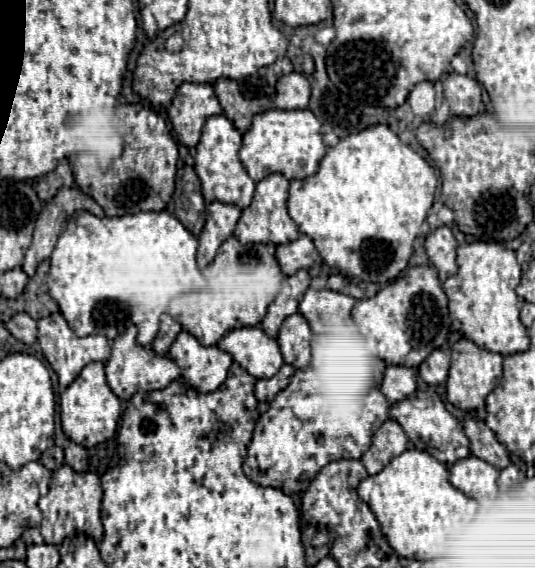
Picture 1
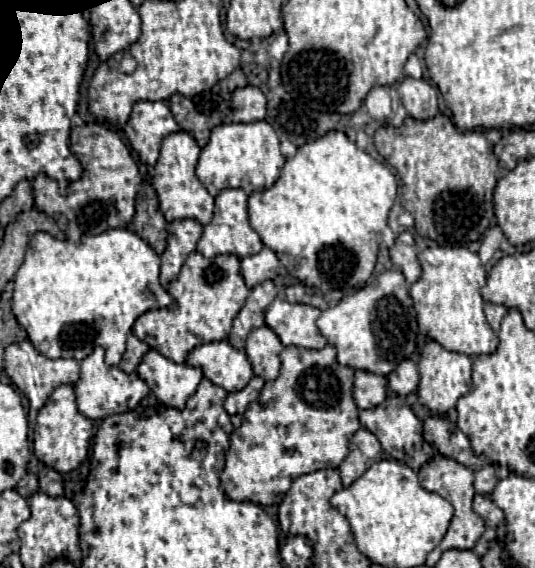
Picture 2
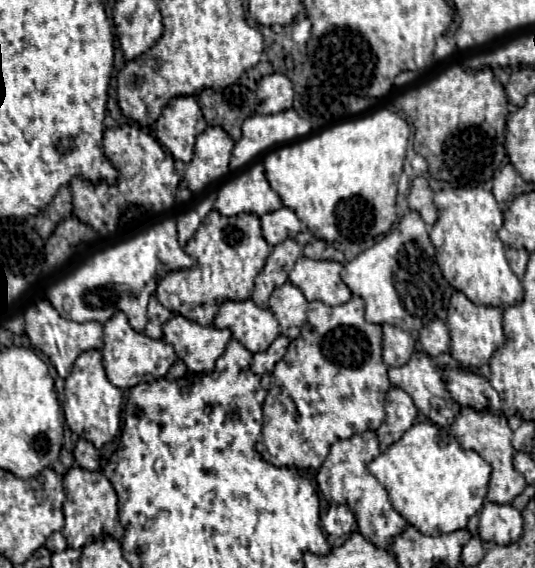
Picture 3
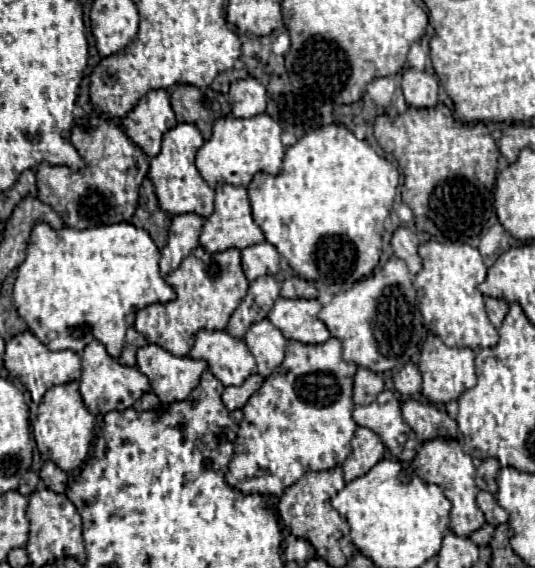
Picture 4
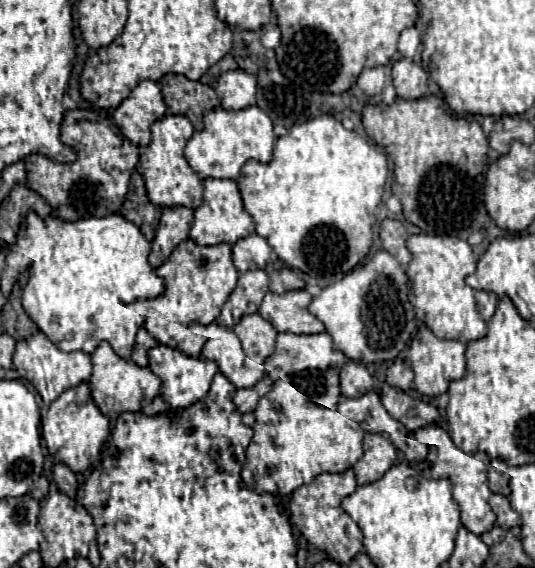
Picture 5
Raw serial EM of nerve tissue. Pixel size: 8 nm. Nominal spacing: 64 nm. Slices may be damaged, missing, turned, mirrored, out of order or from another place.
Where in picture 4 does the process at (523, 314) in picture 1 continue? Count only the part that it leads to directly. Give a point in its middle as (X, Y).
(497, 309)

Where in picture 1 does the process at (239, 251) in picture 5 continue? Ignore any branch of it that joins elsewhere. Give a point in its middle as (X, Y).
(292, 257)

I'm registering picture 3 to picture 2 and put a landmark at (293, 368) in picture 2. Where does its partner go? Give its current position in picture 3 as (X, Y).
(318, 326)

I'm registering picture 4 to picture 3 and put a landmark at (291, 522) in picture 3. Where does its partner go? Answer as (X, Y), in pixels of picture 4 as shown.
(250, 551)

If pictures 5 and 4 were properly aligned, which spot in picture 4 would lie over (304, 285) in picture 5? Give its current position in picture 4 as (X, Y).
(315, 290)

